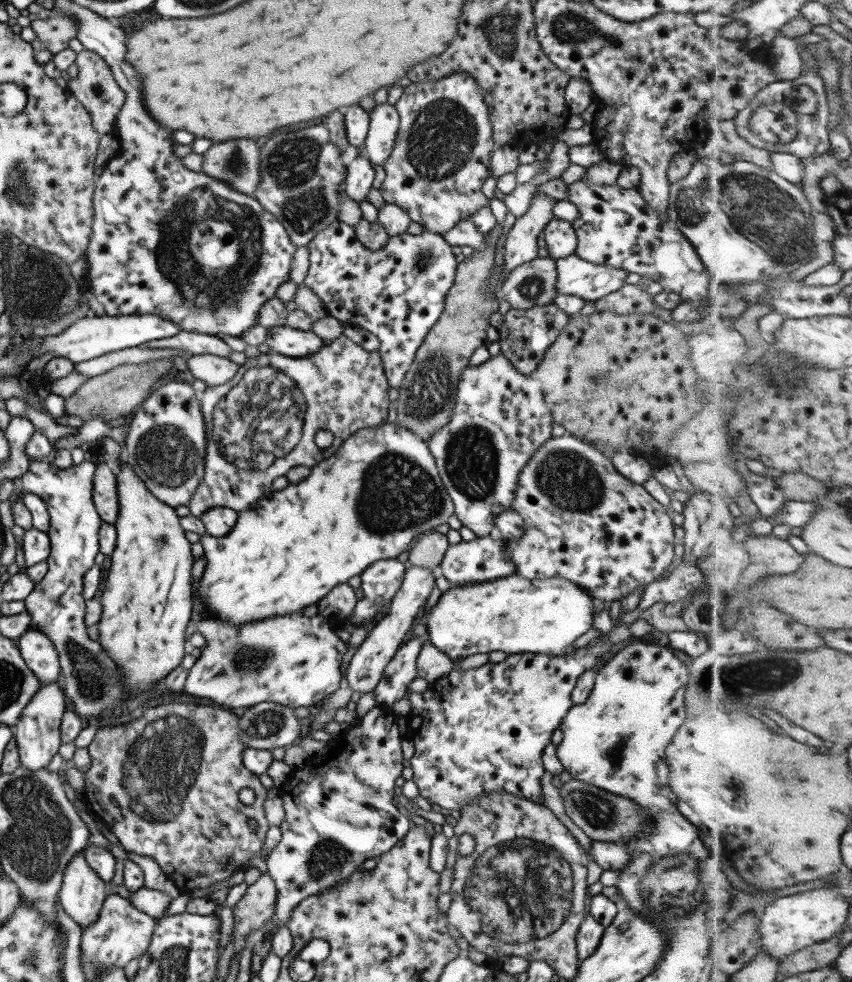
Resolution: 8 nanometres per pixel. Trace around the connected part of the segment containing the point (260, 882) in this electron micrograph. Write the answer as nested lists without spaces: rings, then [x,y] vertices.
[[[260,874],[259,878],[257,878],[256,882],[253,884],[246,886],[247,889],[244,892],[243,897],[239,902],[237,902],[232,907],[233,914],[233,954],[237,954],[240,956],[241,950],[243,950],[243,946],[246,944],[246,937],[257,931],[258,933],[262,933],[261,928],[269,923],[271,920],[271,916],[273,916],[273,912],[276,904],[276,889],[273,883],[273,880],[268,876],[268,874]]]

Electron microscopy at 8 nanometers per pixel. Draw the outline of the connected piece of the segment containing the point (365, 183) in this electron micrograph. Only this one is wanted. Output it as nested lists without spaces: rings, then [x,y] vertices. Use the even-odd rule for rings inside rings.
[[[357,155],[346,166],[346,179],[343,183],[345,196],[349,196],[353,202],[359,204],[361,200],[366,200],[367,192],[372,187],[374,178],[373,166],[364,155]]]

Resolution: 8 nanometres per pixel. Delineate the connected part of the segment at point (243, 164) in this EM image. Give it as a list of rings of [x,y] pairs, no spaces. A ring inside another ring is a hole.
[[[253,140],[213,142],[202,156],[200,172],[203,175],[253,197],[260,184],[259,147]]]

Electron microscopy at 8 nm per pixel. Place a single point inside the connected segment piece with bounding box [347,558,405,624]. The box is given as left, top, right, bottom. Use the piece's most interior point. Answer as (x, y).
(380, 580)

